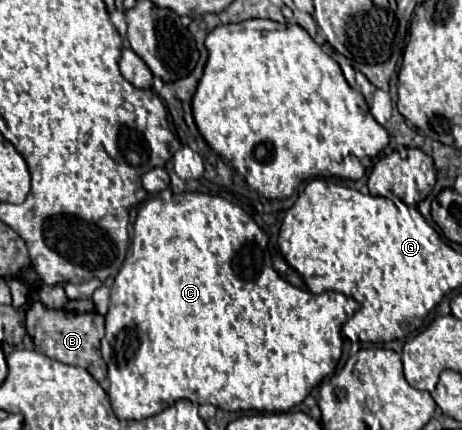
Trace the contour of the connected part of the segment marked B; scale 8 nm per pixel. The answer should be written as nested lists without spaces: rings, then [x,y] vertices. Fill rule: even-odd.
[[[32,300],[28,304],[30,306],[26,310],[26,330],[36,350],[40,350],[42,354],[58,362],[86,368],[94,376],[94,380],[104,386],[106,384],[106,364],[100,356],[100,340],[104,336],[104,316],[98,312],[74,314],[66,310],[52,310],[52,308],[46,308],[42,302],[32,302]]]

